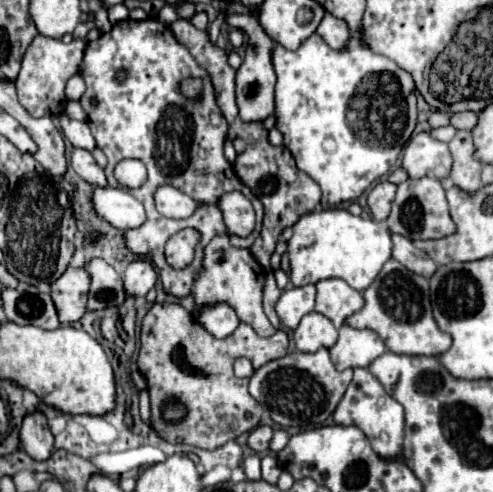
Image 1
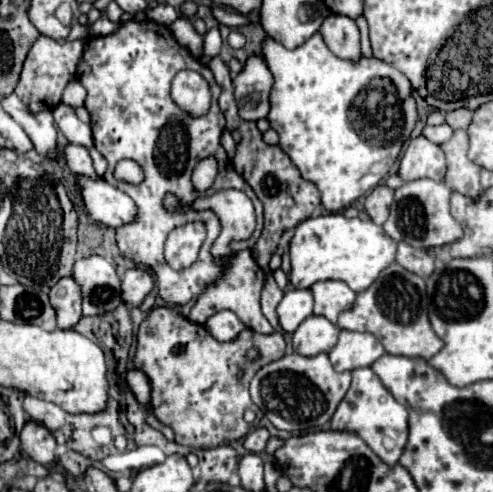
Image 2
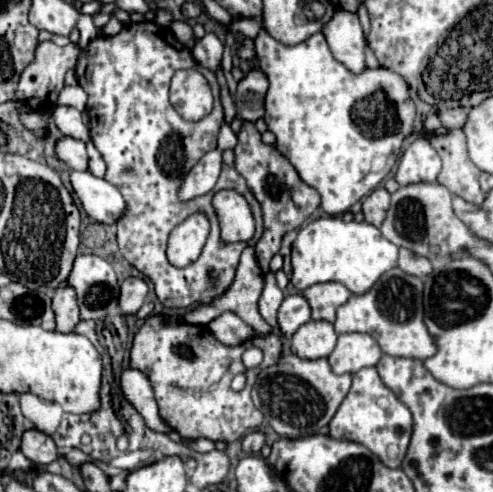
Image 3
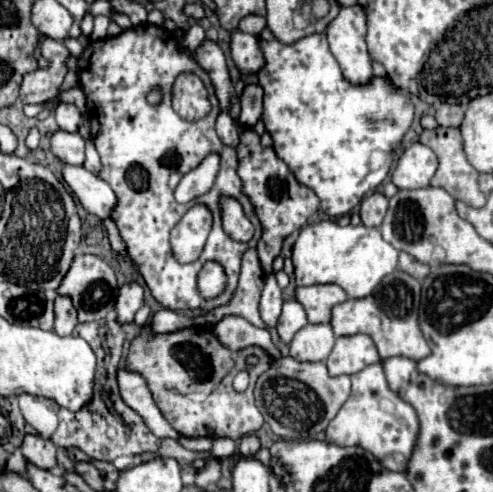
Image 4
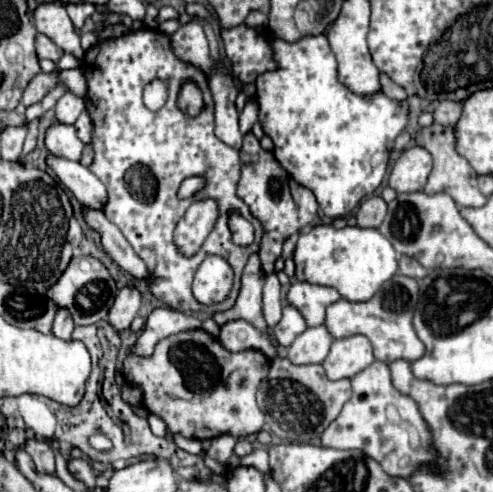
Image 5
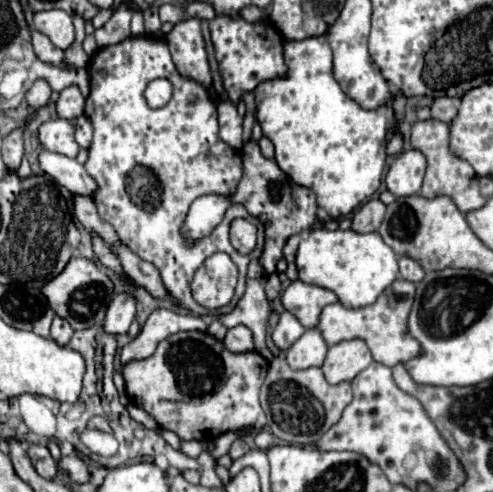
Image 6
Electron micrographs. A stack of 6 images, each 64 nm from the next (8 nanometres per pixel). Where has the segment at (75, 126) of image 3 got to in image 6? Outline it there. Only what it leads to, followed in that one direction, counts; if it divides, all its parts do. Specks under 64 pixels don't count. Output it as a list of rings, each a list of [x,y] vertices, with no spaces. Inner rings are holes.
[[[76,86],[64,88],[60,92],[60,98],[56,102],[56,112],[58,112],[58,118],[64,118],[64,120],[74,120],[74,118],[82,116],[84,96],[80,94],[80,90]]]

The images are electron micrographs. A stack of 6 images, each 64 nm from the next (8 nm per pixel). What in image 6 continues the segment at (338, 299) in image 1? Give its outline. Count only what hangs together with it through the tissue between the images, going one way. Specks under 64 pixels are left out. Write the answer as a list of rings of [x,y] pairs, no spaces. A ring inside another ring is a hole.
[[[300,280],[292,282],[282,294],[284,308],[292,312],[304,328],[314,328],[318,324],[324,306],[334,302],[338,302],[338,296],[332,290],[314,284],[304,284]]]

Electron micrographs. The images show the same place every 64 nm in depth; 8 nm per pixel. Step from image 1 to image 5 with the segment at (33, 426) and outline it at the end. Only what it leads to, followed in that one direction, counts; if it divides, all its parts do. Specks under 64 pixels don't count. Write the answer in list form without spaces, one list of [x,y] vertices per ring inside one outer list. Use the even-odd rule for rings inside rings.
[[[28,438],[22,448],[24,448],[24,452],[30,454],[38,472],[46,472],[46,474],[54,472],[54,448],[50,442]]]

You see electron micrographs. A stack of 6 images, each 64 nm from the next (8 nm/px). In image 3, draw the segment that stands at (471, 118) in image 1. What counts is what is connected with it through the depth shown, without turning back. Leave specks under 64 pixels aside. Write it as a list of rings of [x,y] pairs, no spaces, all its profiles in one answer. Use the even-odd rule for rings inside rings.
[[[452,108],[452,110],[440,110],[438,112],[442,124],[446,128],[462,128],[468,118],[468,108]]]

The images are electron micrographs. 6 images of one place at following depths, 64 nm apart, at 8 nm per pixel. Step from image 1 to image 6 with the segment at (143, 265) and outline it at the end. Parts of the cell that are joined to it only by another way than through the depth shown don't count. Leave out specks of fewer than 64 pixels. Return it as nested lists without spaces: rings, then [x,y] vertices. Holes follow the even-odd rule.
[[[128,292],[116,294],[104,318],[104,330],[108,334],[126,334],[134,318],[136,318],[136,298]]]

